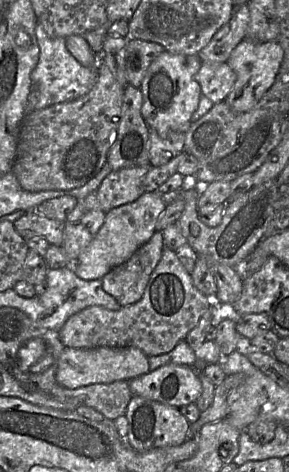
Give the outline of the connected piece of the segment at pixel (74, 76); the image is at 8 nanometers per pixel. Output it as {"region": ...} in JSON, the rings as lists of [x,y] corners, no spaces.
{"region":[[[36,24],[35,33],[40,49],[38,63],[31,74],[31,90],[39,92],[35,109],[41,110],[48,106],[70,102],[86,95],[95,85],[97,70],[95,67],[85,67],[68,51],[64,37],[52,38],[44,27]]]}

